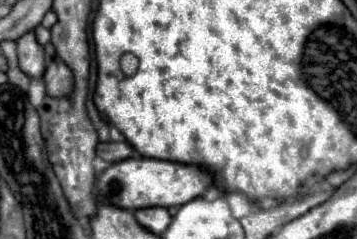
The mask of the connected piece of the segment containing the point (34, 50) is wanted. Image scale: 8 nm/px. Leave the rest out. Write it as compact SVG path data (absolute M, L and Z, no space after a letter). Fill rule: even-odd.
M29 31L17 41L17 55L21 71L31 79L41 79L45 71L45 57L43 47L37 43L35 33Z

